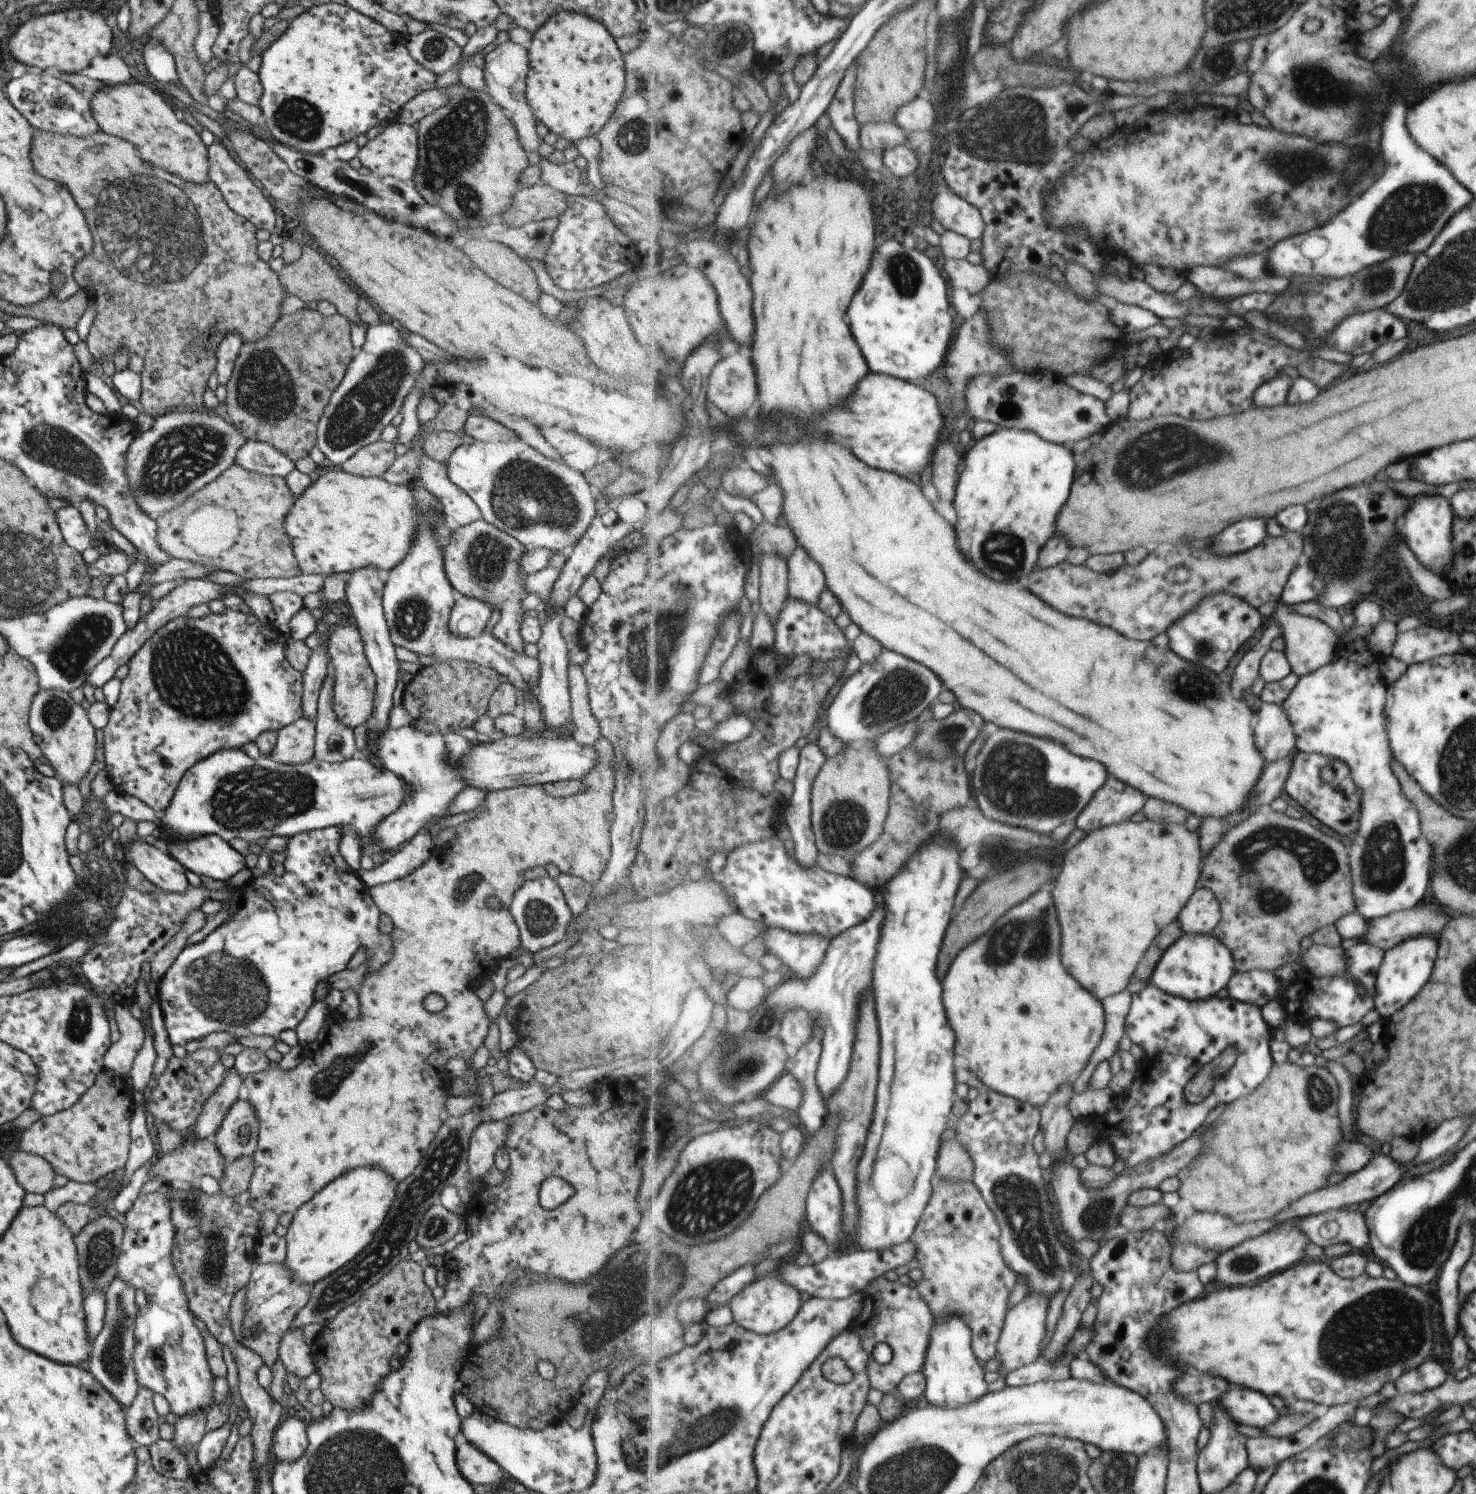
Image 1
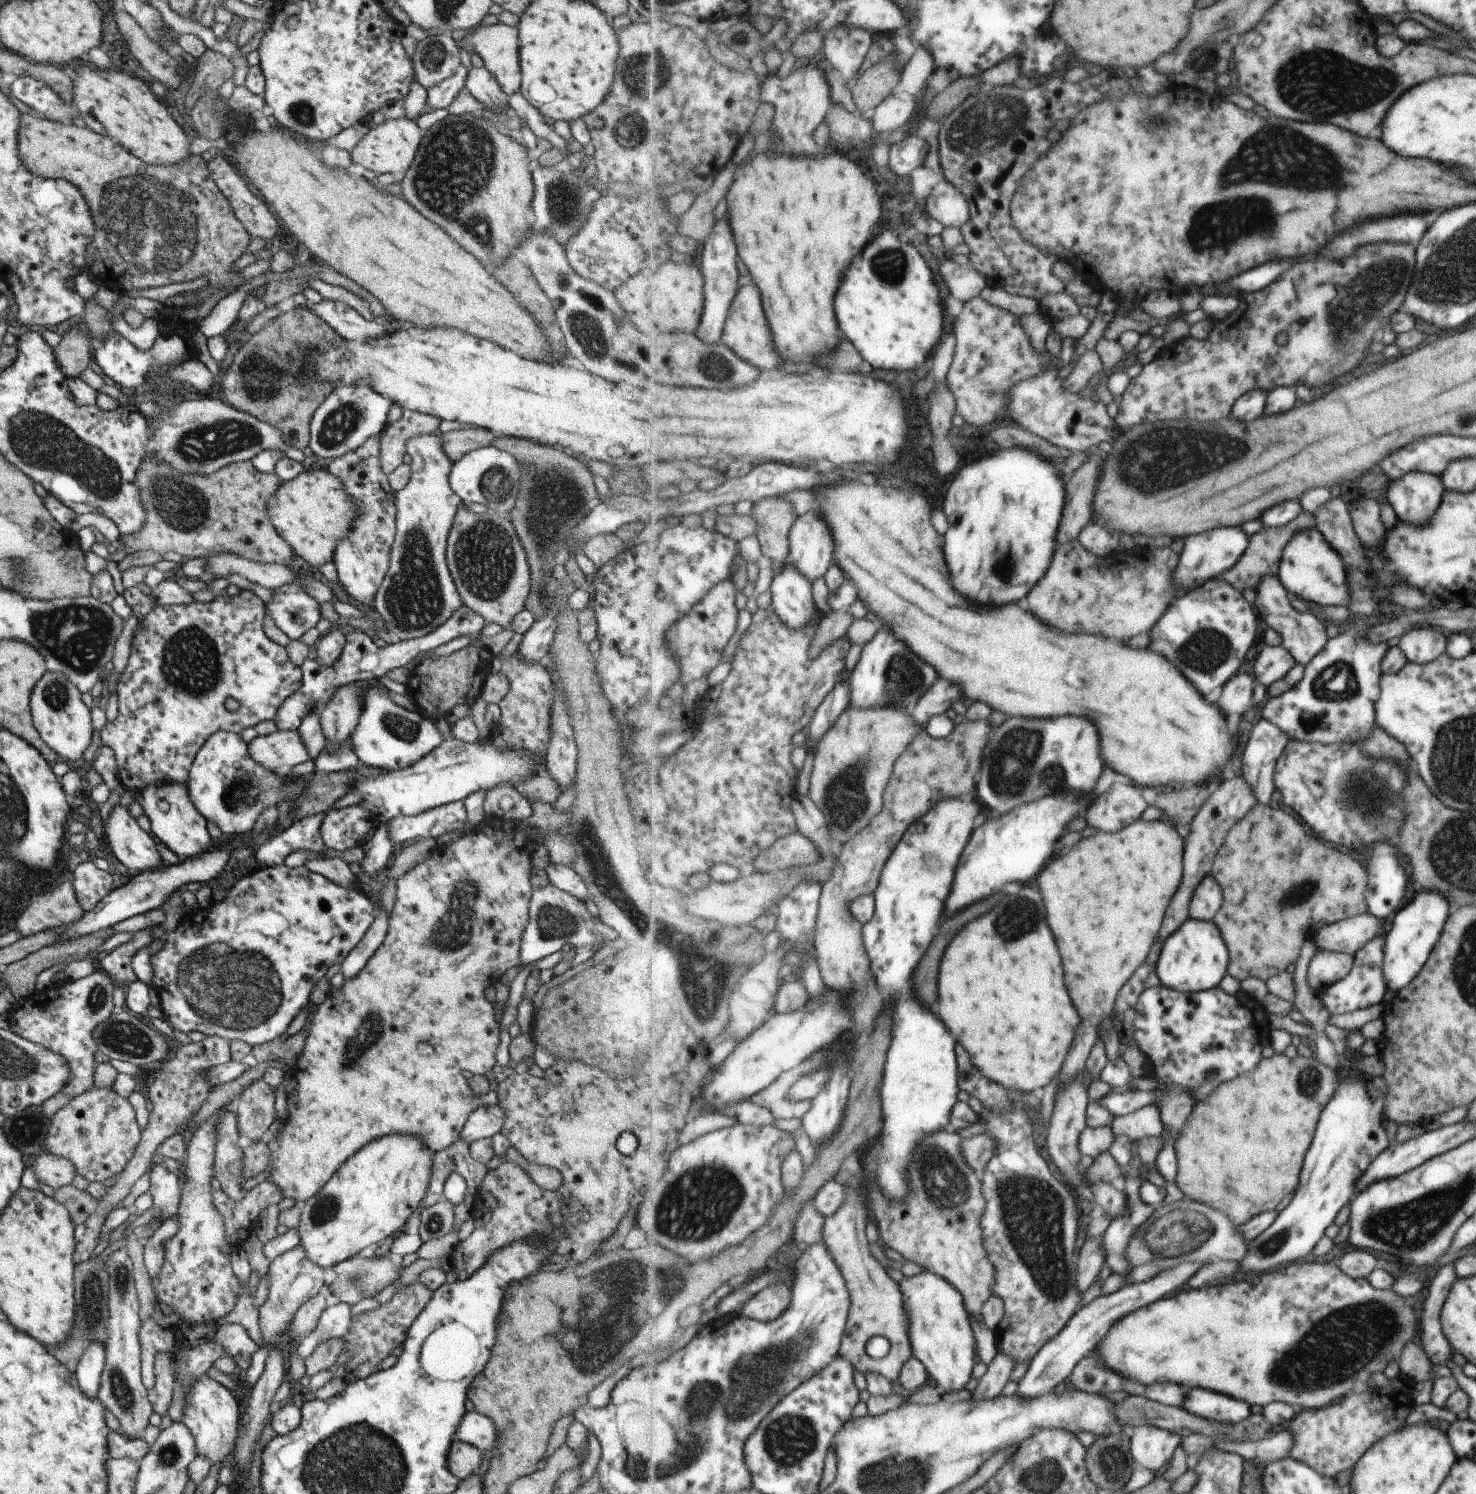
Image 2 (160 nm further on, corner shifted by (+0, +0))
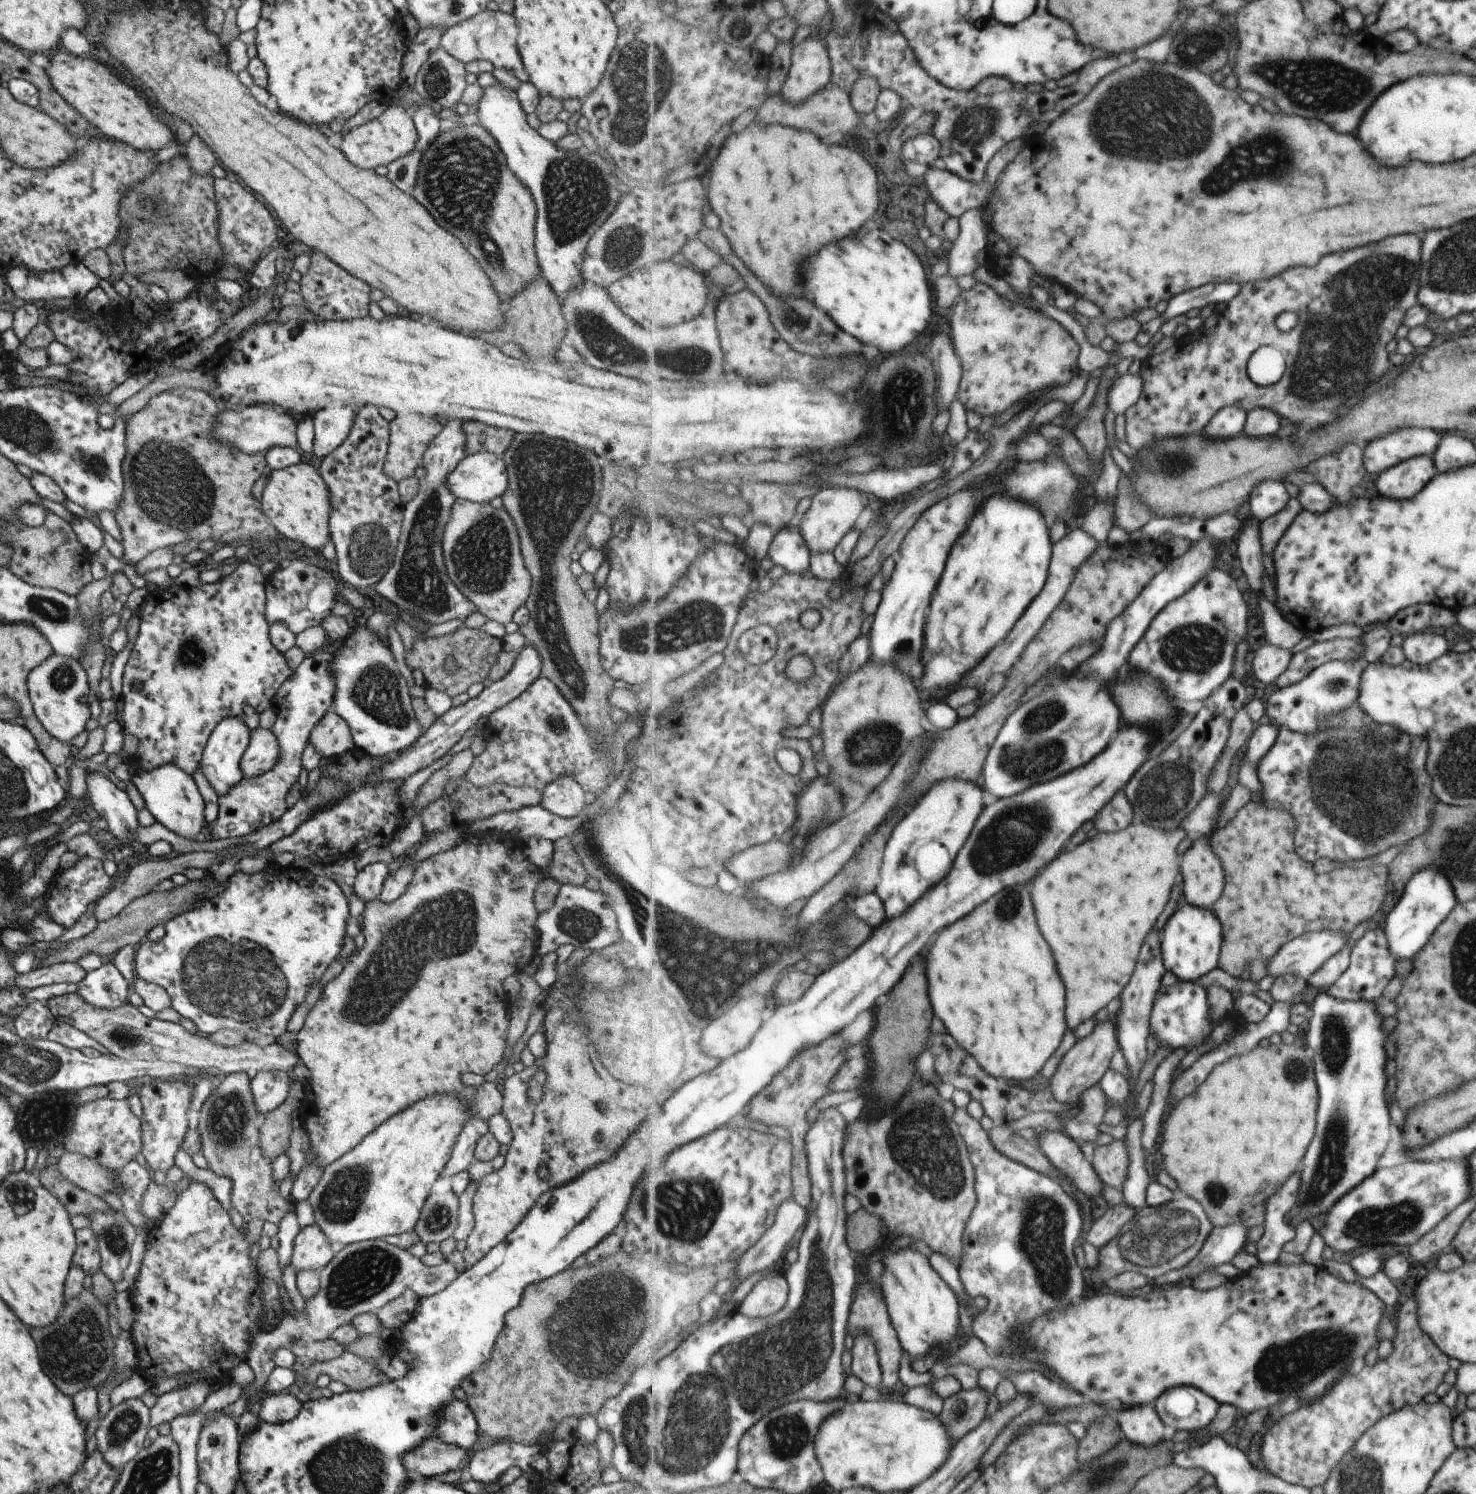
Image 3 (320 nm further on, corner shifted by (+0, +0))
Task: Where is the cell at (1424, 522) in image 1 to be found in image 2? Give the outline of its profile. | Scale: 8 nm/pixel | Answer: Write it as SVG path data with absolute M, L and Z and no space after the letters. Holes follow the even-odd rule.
M1409 472L1386 488L1387 503L1399 520L1423 524L1439 506L1445 487L1441 478L1425 472Z

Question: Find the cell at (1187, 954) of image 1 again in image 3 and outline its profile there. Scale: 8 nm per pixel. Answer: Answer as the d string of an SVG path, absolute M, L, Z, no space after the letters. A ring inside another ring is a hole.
M1184 902L1166 921L1161 930L1161 939L1162 955L1167 970L1175 974L1178 980L1190 982L1218 968L1225 930L1213 910Z

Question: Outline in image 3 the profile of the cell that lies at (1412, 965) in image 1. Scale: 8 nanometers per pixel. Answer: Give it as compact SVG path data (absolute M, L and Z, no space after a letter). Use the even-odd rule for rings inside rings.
M1432 866L1419 869L1406 882L1401 898L1393 904L1393 909L1387 914L1384 926L1386 942L1396 961L1403 958L1411 960L1417 950L1427 942L1433 929L1451 912L1454 906L1455 894L1451 890L1451 884L1447 882L1447 876Z

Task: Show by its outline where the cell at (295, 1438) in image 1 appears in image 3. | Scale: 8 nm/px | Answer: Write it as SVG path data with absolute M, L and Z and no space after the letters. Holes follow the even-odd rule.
M262 1393L258 1401L260 1403L260 1411L257 1414L259 1420L271 1424L293 1420L300 1407L300 1402L291 1394Z

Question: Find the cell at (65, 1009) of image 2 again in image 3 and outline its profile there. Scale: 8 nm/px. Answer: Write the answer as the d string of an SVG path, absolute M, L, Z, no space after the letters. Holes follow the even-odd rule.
M106 963L86 973L77 983L79 996L88 1005L99 1009L114 1009L125 1002L129 984L113 963Z

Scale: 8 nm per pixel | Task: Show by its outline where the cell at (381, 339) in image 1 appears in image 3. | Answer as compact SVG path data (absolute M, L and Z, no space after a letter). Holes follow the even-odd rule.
M335 406L318 410L312 418L314 437L312 452L315 456L326 457L338 444L343 442L354 421L355 410Z

